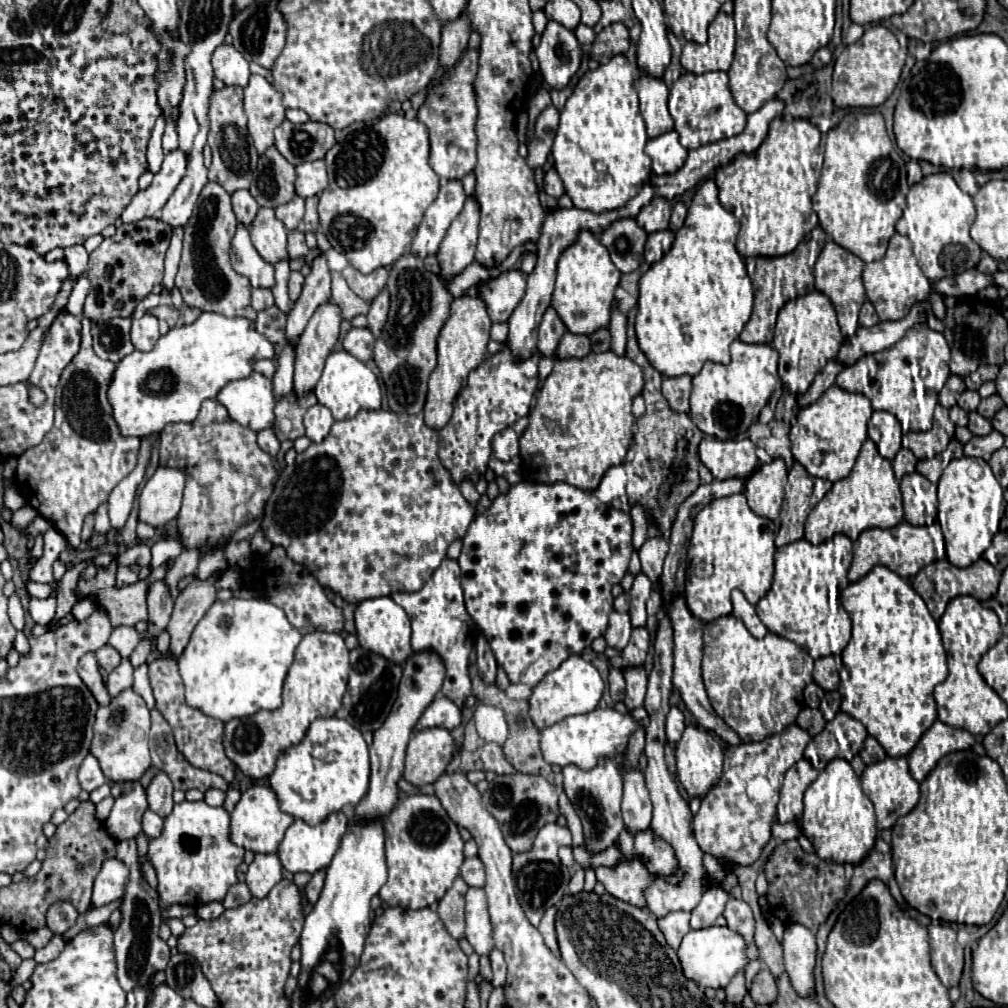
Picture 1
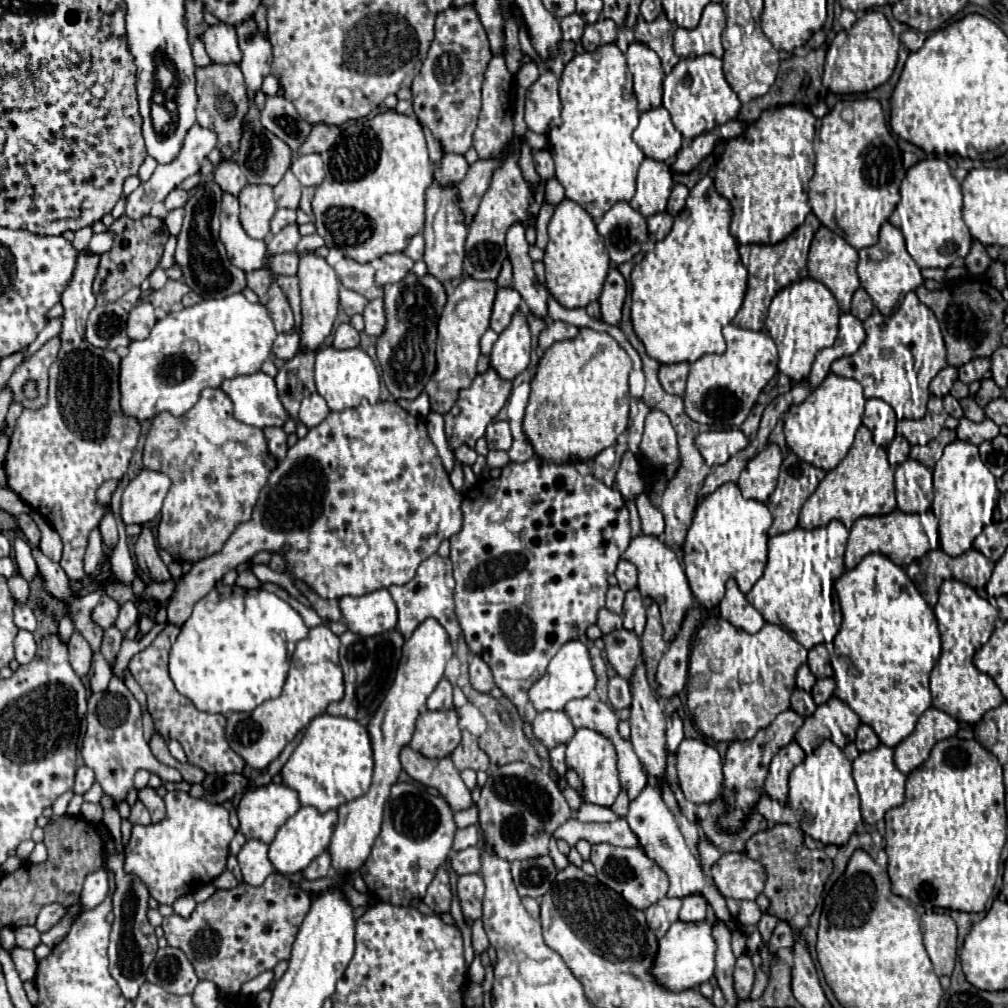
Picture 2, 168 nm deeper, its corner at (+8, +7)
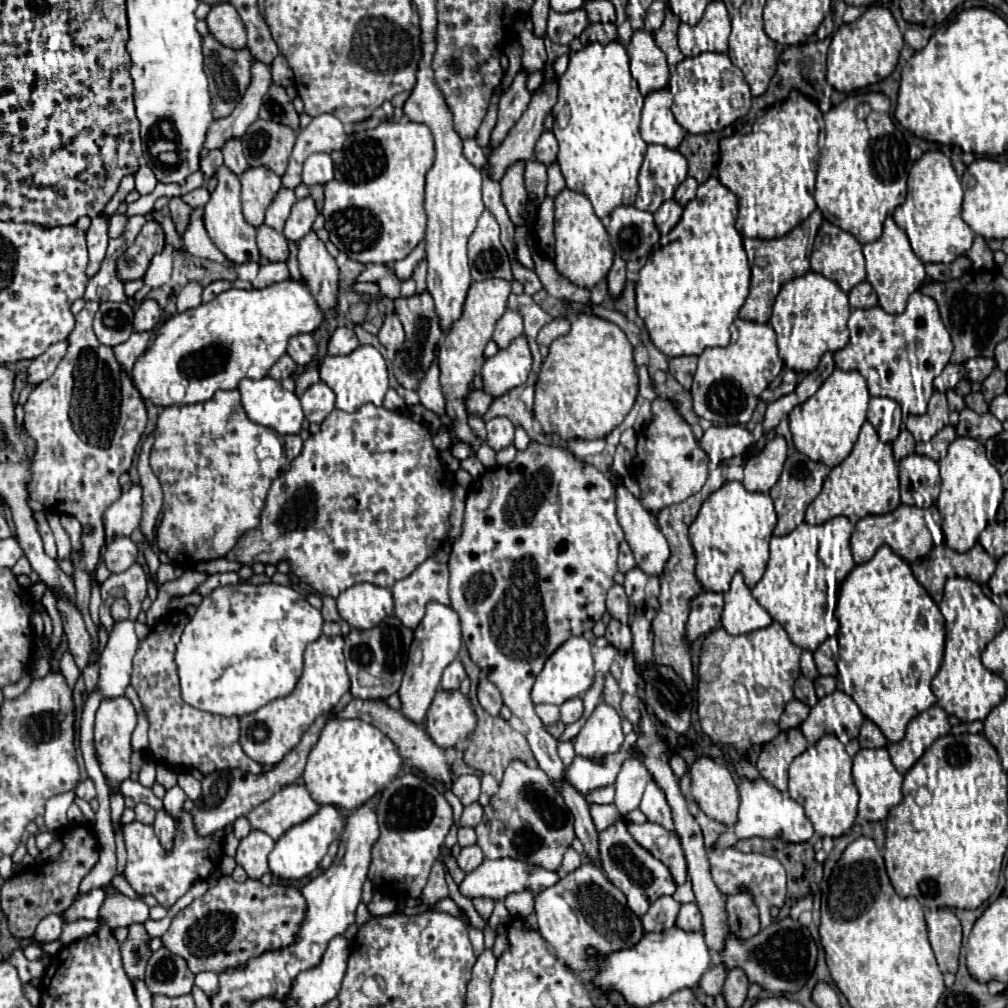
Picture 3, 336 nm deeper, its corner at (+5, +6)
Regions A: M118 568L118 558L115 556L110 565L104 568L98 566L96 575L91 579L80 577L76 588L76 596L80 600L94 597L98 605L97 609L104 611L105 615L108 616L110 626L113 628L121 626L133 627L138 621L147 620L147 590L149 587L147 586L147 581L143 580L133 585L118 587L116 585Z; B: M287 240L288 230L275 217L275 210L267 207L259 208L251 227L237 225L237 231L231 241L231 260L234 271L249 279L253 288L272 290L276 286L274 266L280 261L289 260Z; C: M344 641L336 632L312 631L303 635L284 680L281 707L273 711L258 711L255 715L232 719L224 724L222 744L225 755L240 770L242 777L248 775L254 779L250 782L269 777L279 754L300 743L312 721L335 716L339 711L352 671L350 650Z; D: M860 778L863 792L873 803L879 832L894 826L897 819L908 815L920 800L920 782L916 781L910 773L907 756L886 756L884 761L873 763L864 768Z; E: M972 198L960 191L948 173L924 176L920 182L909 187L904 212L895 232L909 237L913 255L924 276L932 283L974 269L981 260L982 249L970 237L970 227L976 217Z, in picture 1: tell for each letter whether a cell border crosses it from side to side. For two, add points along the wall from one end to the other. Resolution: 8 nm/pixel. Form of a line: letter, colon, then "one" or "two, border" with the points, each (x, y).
A: one
B: two, border (249, 228), (249, 237), (255, 250), (265, 262), (273, 266)
C: one
D: one
E: one

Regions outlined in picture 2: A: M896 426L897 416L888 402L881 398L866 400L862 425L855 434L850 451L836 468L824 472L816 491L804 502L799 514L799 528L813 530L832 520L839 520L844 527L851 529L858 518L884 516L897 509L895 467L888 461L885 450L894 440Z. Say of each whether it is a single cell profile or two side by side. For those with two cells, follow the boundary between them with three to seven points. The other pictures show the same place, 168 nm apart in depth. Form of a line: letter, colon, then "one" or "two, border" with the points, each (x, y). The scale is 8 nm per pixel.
A: two, border (862, 425), (871, 433), (873, 441), (884, 448)

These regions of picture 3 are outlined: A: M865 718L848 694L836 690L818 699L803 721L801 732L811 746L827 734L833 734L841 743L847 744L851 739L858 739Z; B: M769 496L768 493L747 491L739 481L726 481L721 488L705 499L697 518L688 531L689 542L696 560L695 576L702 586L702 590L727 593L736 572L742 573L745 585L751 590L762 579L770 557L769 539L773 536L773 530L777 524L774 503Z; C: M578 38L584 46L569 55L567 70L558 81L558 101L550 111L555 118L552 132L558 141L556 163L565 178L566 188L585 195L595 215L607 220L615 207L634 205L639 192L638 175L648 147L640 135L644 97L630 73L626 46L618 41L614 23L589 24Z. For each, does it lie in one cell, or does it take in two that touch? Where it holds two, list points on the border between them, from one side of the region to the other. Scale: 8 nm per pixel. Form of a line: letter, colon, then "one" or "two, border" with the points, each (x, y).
A: one
B: one
C: two, border (617, 40), (611, 40), (605, 44), (593, 41), (584, 46)

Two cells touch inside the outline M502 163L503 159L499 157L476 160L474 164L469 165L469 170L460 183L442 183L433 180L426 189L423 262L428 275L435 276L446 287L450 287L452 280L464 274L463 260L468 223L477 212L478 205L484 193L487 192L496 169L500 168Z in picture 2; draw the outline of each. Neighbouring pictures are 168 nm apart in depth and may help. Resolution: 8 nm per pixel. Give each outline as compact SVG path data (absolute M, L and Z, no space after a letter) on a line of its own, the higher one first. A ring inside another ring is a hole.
M488 157L479 159L469 165L465 178L459 183L460 205L467 215L467 223L471 222L478 205L487 192L492 177L497 168L501 167L503 159L499 157Z
M433 180L426 189L423 262L428 275L435 276L446 287L450 287L452 280L464 274L463 260L468 223L459 198L459 183Z

